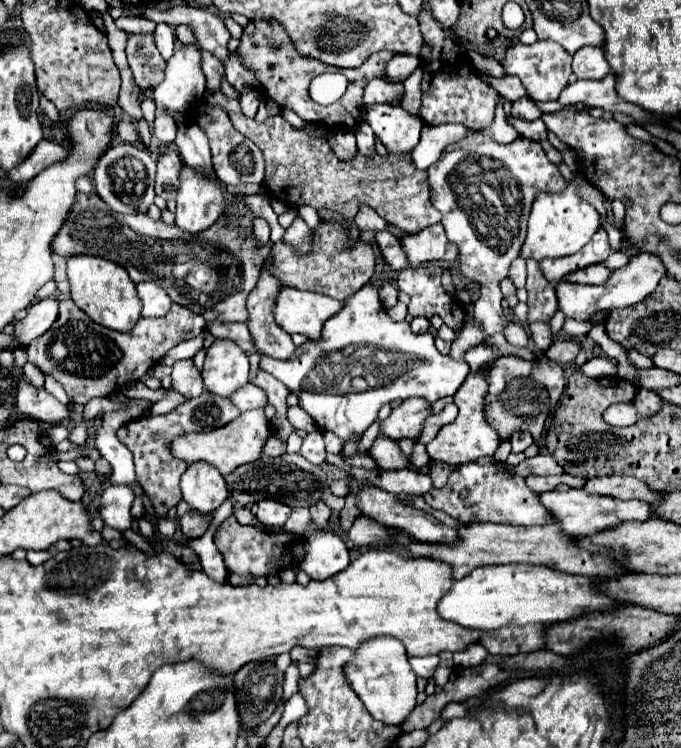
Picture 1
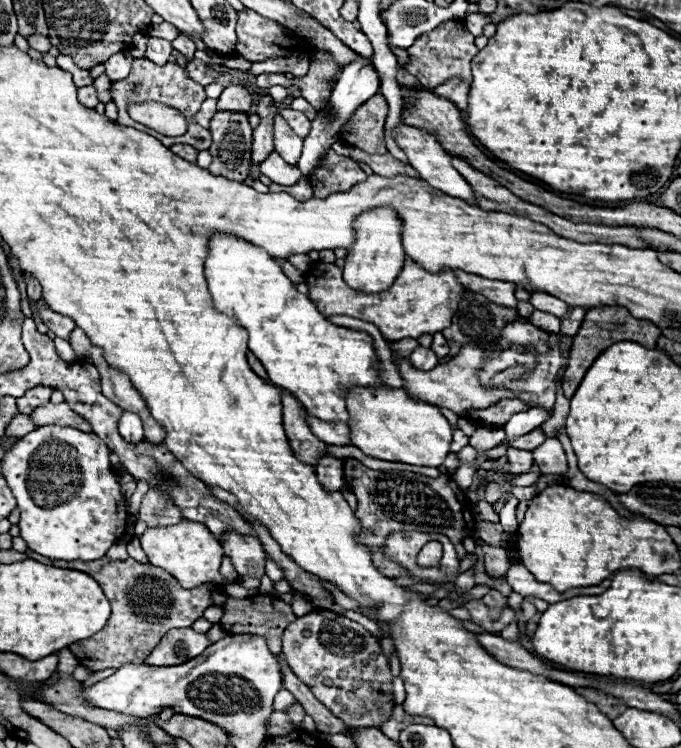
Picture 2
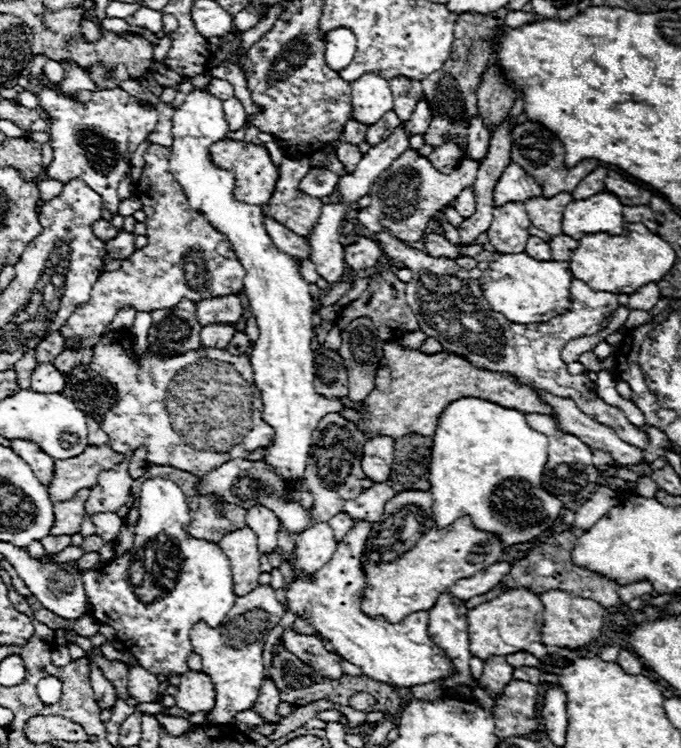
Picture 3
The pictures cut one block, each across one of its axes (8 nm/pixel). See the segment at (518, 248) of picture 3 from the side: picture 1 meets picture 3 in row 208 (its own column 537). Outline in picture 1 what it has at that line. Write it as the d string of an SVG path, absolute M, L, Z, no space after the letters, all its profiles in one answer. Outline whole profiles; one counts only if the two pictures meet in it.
M490 462L486 466L480 464L462 464L460 470L452 472L446 486L444 488L434 488L430 490L424 500L436 508L442 510L446 514L450 514L456 520L462 522L494 522L494 524L512 524L512 526L544 526L544 524L552 524L554 516L550 516L550 512L542 506L540 502L540 494L532 492L526 484L524 478L518 474L510 474L506 464L498 464L498 462Z

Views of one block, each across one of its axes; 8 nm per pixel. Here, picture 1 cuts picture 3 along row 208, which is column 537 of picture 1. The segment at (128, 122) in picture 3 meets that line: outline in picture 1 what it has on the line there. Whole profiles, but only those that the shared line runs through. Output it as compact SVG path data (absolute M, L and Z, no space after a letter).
M526 98L526 100L518 100L518 108L520 108L520 114L524 116L526 122L532 122L532 120L540 118L540 110L536 108L536 104L534 104L530 98Z

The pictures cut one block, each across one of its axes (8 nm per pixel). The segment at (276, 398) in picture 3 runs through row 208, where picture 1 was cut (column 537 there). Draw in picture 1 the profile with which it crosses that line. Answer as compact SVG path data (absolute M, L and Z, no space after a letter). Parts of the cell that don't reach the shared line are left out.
M582 176L576 178L576 182L568 184L566 192L560 194L550 194L550 192L540 192L532 204L532 212L528 218L528 234L526 242L520 248L520 258L534 258L534 260L544 260L544 258L562 258L578 252L582 246L590 242L594 232L600 228L600 214L580 200L576 196L576 188L582 184Z

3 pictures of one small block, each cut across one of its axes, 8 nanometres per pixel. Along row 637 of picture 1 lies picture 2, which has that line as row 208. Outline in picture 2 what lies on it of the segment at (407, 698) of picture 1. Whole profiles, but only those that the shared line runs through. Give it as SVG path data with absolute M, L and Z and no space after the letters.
M374 208L370 212L362 212L358 220L354 220L354 228L358 232L356 242L348 250L344 280L350 288L358 292L384 292L394 284L398 272L404 264L404 248L402 248L402 226L392 208Z

